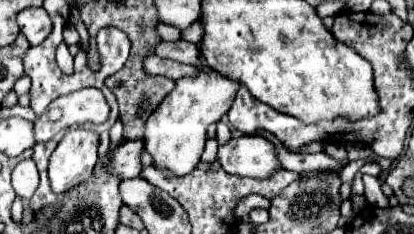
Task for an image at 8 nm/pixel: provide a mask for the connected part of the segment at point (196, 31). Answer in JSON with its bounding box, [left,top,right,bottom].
[182,22,202,44]

